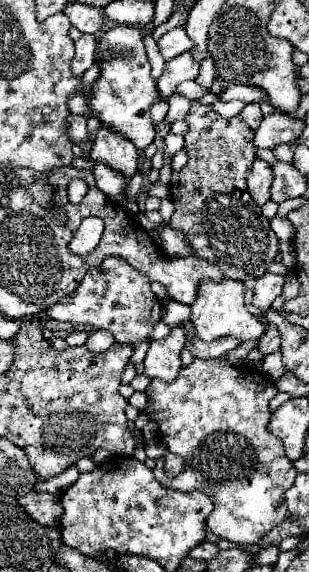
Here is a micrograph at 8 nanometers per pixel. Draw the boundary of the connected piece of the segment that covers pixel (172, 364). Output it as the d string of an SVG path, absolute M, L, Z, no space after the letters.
M182 326L172 328L164 340L152 340L144 358L144 374L148 378L160 378L174 382L180 372L180 352L186 344L186 330Z

